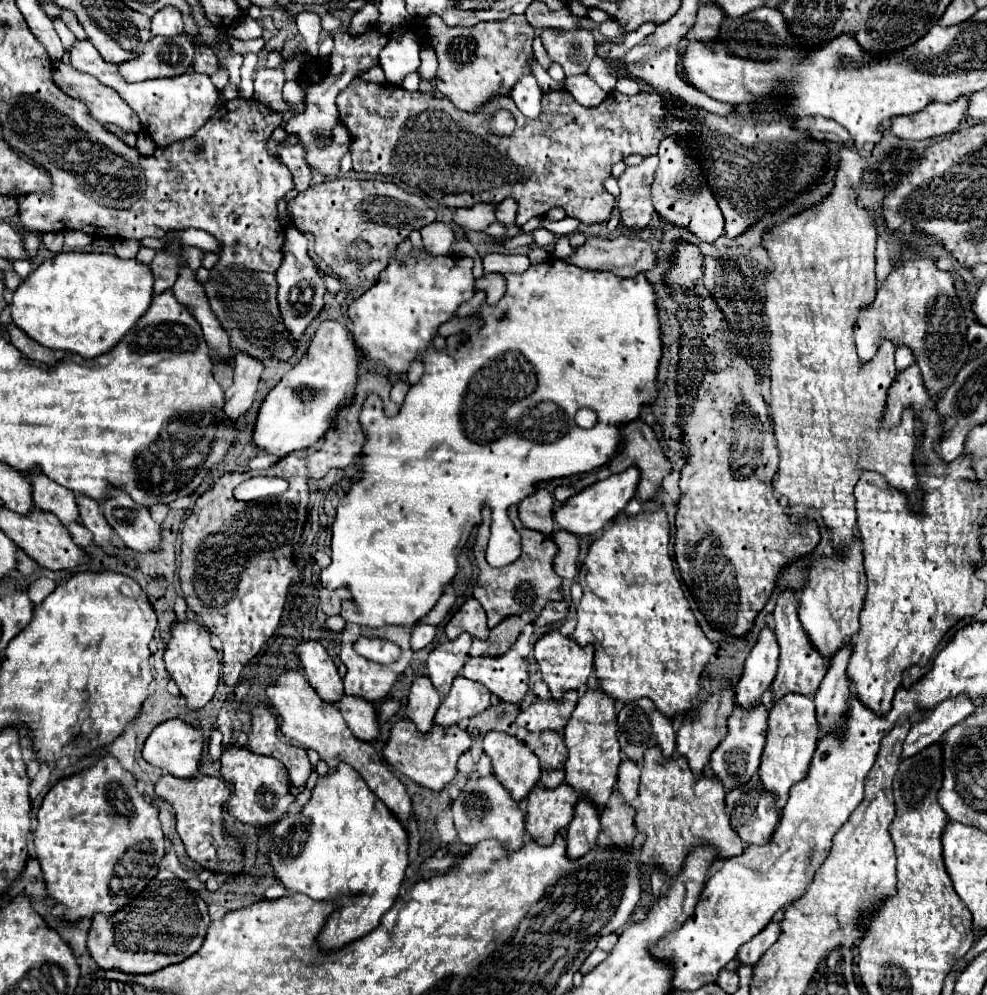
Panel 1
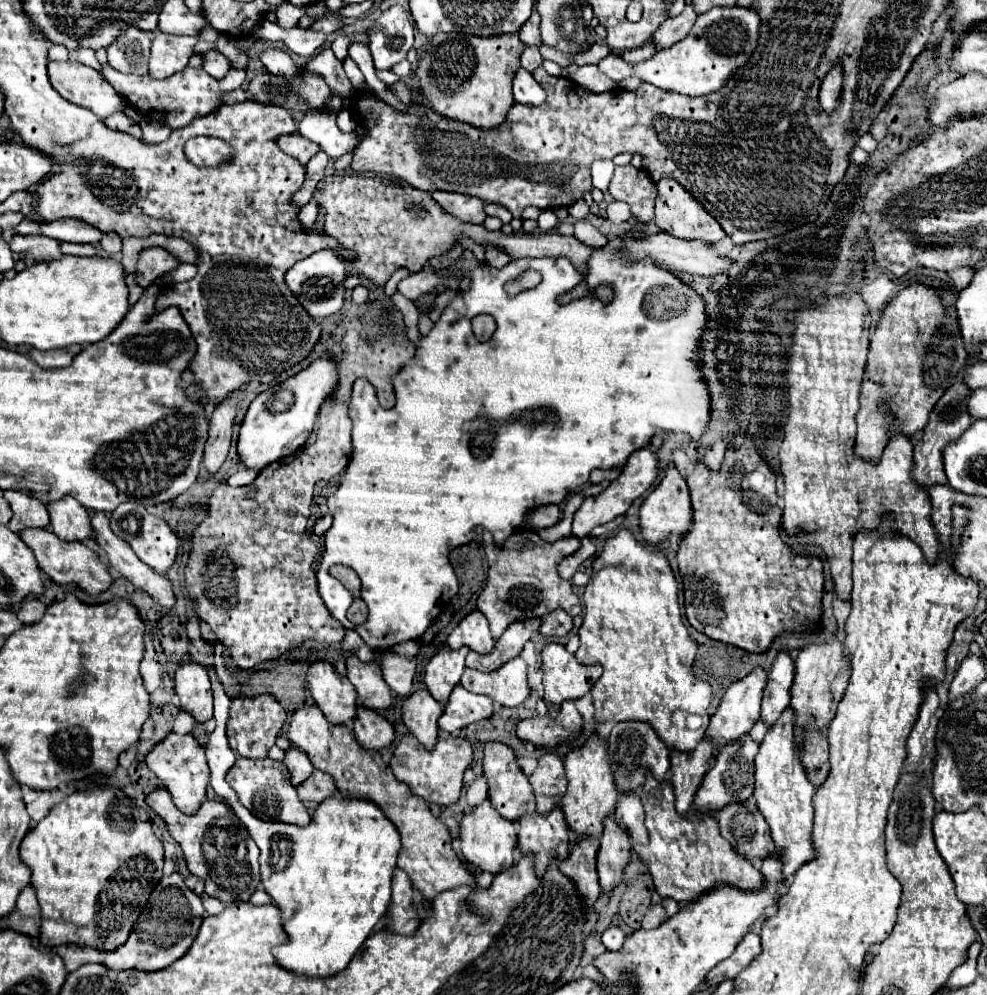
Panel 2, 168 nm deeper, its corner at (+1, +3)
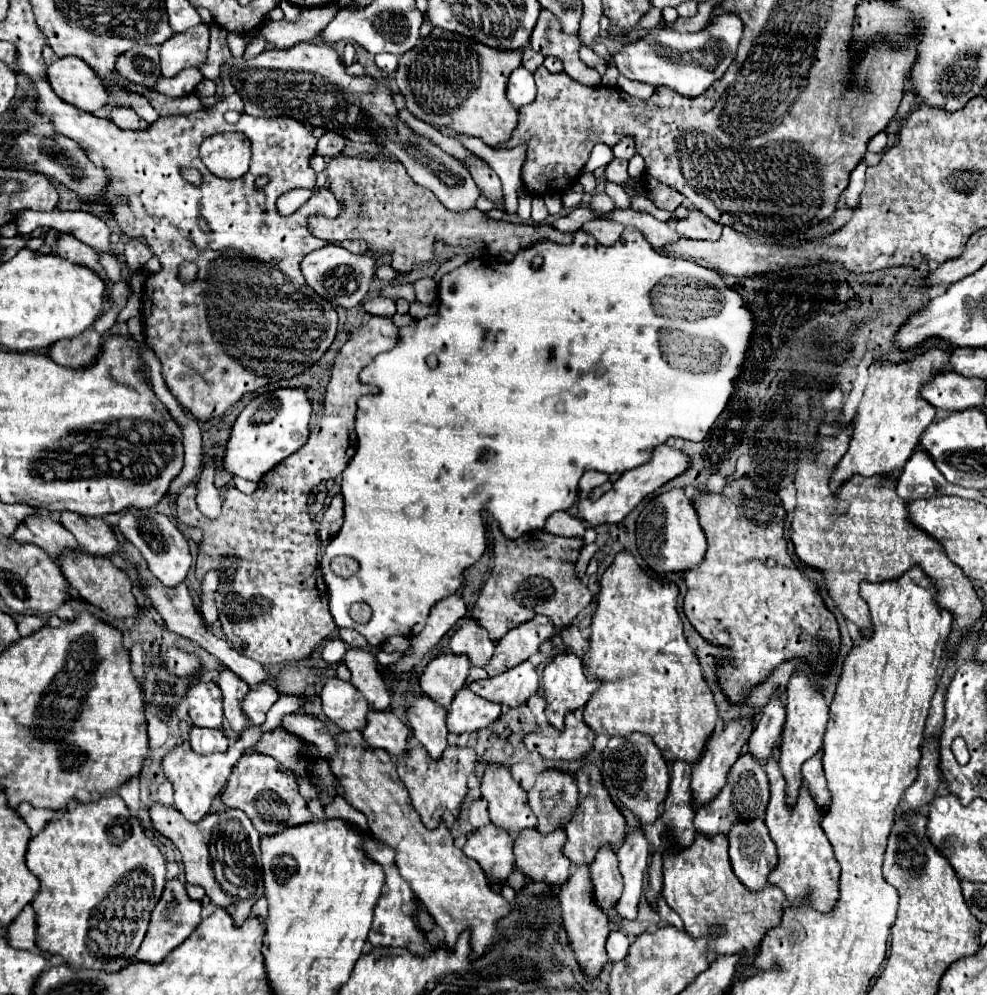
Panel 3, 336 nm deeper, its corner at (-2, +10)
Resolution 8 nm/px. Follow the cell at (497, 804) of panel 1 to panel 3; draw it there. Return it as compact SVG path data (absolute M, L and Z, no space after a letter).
M484 826L468 836L464 854L480 864L490 884L504 884L514 870L514 838L496 826Z

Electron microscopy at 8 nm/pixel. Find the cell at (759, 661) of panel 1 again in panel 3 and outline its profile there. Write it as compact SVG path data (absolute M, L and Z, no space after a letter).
M736 720L736 722L728 722L722 728L720 734L714 732L710 736L708 746L706 746L702 758L692 766L692 782L690 782L690 788L692 788L692 794L694 794L694 808L700 808L700 806L712 802L720 794L722 786L726 784L726 778L728 778L728 772L730 772L732 764L738 760L742 746L746 744L746 740L752 734L752 728L754 728L754 722L752 720Z

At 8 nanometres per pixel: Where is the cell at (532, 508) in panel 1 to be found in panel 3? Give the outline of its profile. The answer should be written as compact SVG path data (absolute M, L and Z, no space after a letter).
M554 512L546 520L544 530L554 536L564 536L564 538L584 538L586 526L580 518L568 514L568 512Z

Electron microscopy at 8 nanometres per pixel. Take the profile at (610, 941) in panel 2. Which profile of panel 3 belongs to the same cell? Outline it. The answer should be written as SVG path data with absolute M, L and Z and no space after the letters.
M612 930L606 942L606 950L608 950L608 958L610 962L620 962L626 958L630 948L630 940L620 932L620 930Z

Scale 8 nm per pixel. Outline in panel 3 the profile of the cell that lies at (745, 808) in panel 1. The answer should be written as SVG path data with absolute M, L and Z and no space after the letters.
M762 820L736 822L728 836L730 864L738 880L752 892L768 884L768 874L776 868L776 846Z

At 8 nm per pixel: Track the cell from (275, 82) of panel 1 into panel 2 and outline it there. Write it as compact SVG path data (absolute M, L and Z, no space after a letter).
M323 17L317 19L317 21L315 21L311 27L307 27L305 31L317 31L317 33L328 35L329 33L344 27L345 24L336 18Z

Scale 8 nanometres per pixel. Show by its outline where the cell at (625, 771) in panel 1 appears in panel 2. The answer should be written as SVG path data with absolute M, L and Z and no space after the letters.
M637 791L621 793L613 817L621 827L625 827L629 831L633 845L647 841L647 829L643 829L645 811L643 811L643 805L641 805Z

